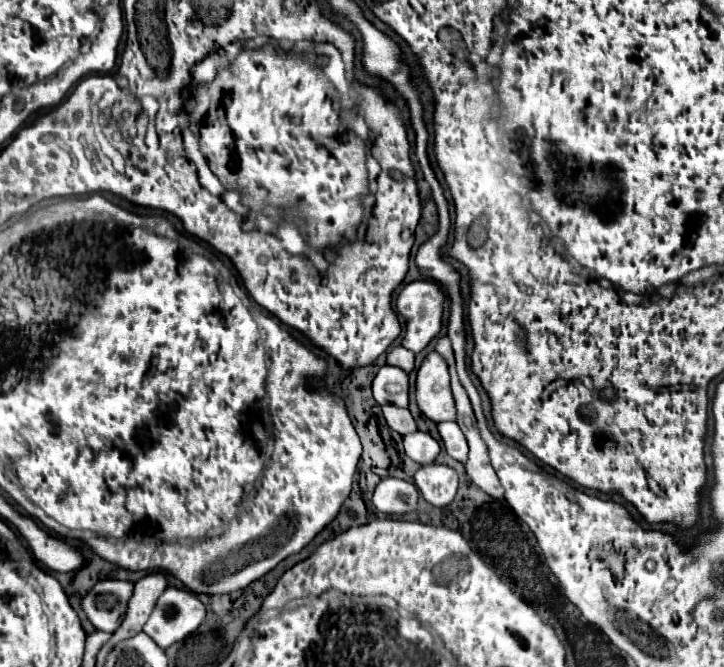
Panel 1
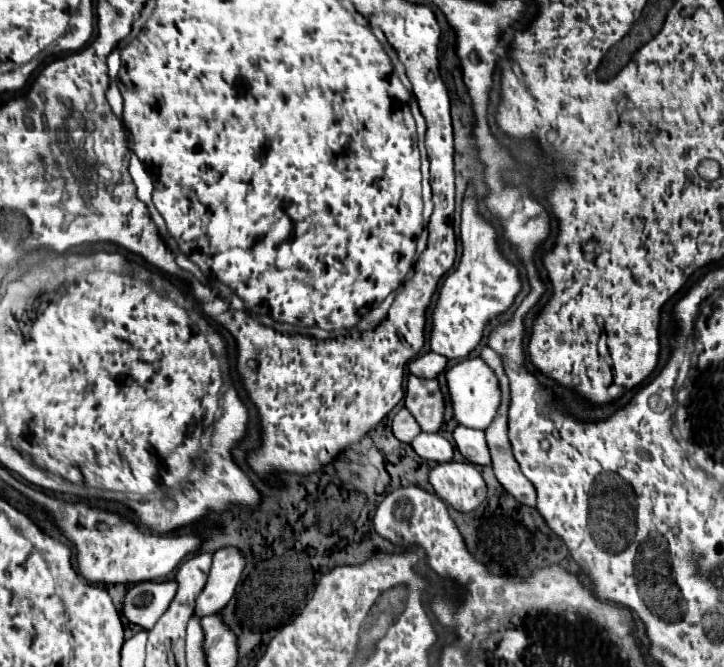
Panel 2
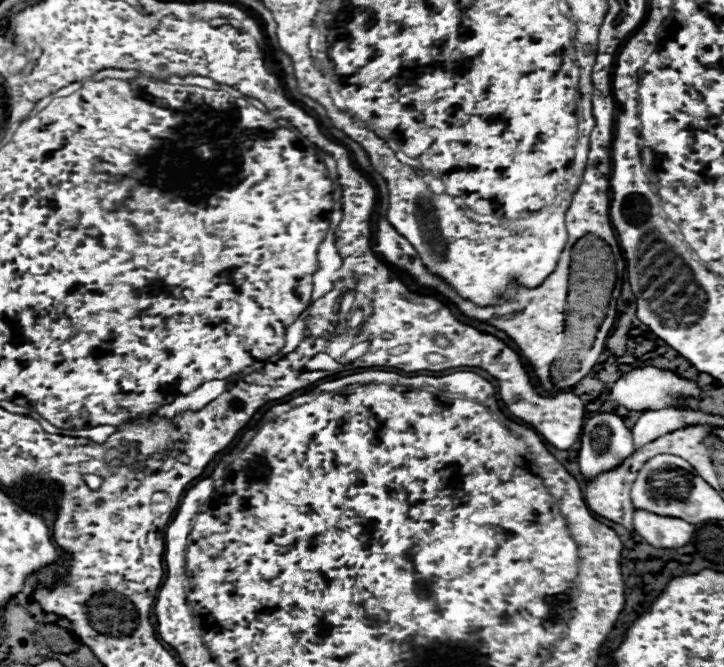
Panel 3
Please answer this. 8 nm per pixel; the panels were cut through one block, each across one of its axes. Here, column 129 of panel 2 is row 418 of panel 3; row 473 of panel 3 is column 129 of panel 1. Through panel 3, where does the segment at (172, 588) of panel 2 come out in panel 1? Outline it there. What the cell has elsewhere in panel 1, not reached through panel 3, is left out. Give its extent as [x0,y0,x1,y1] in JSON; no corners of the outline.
[82,580,134,634]

